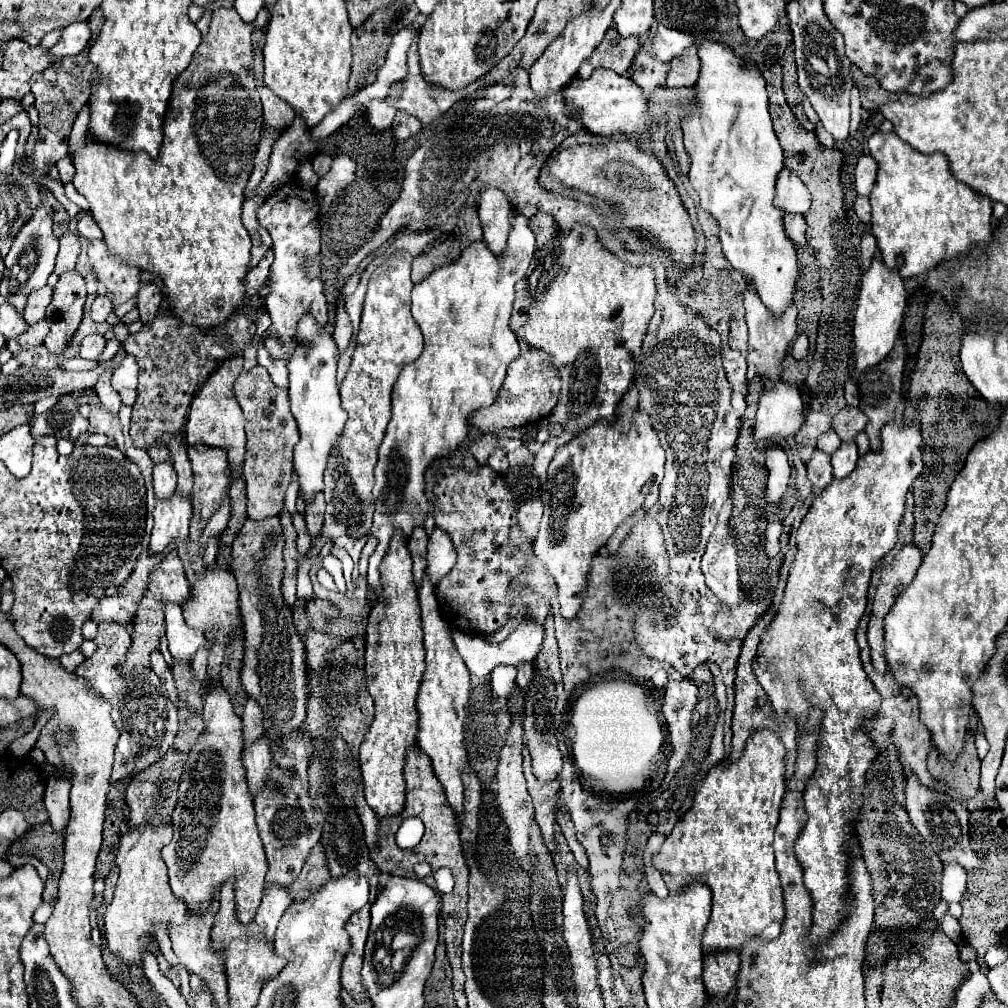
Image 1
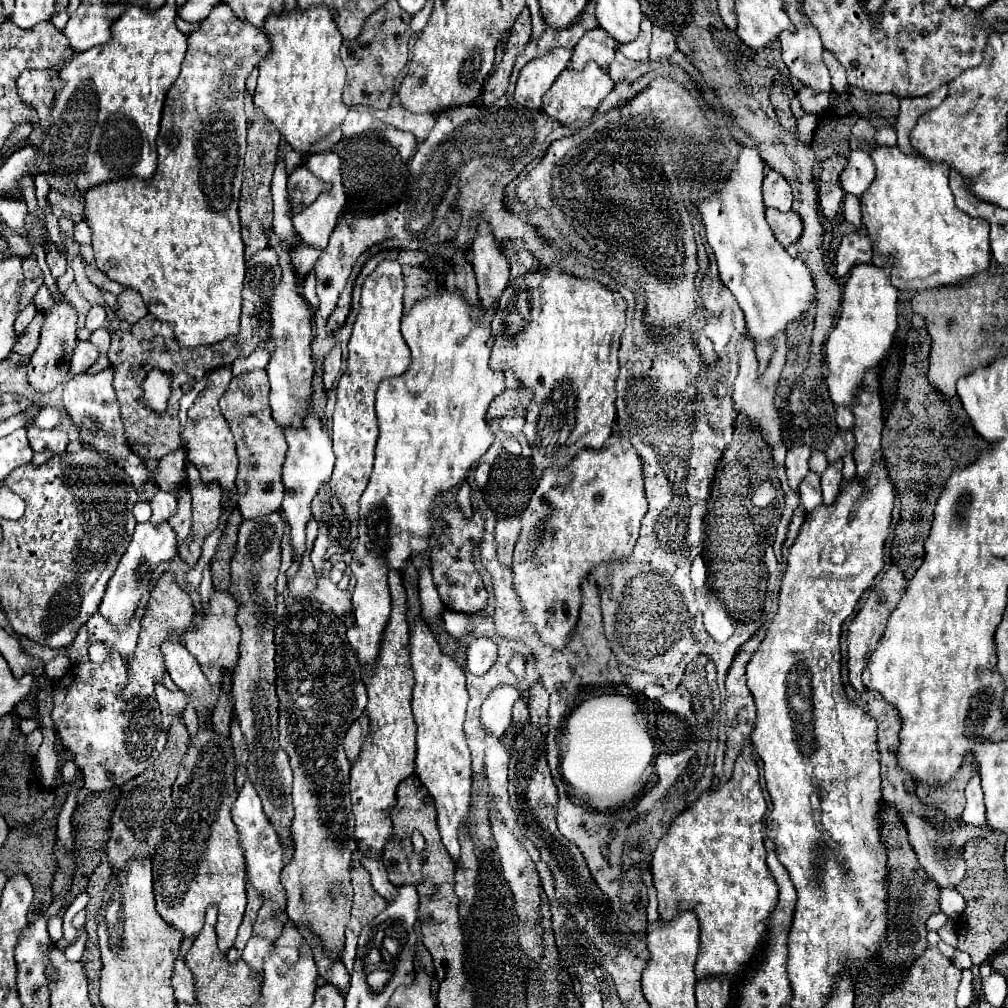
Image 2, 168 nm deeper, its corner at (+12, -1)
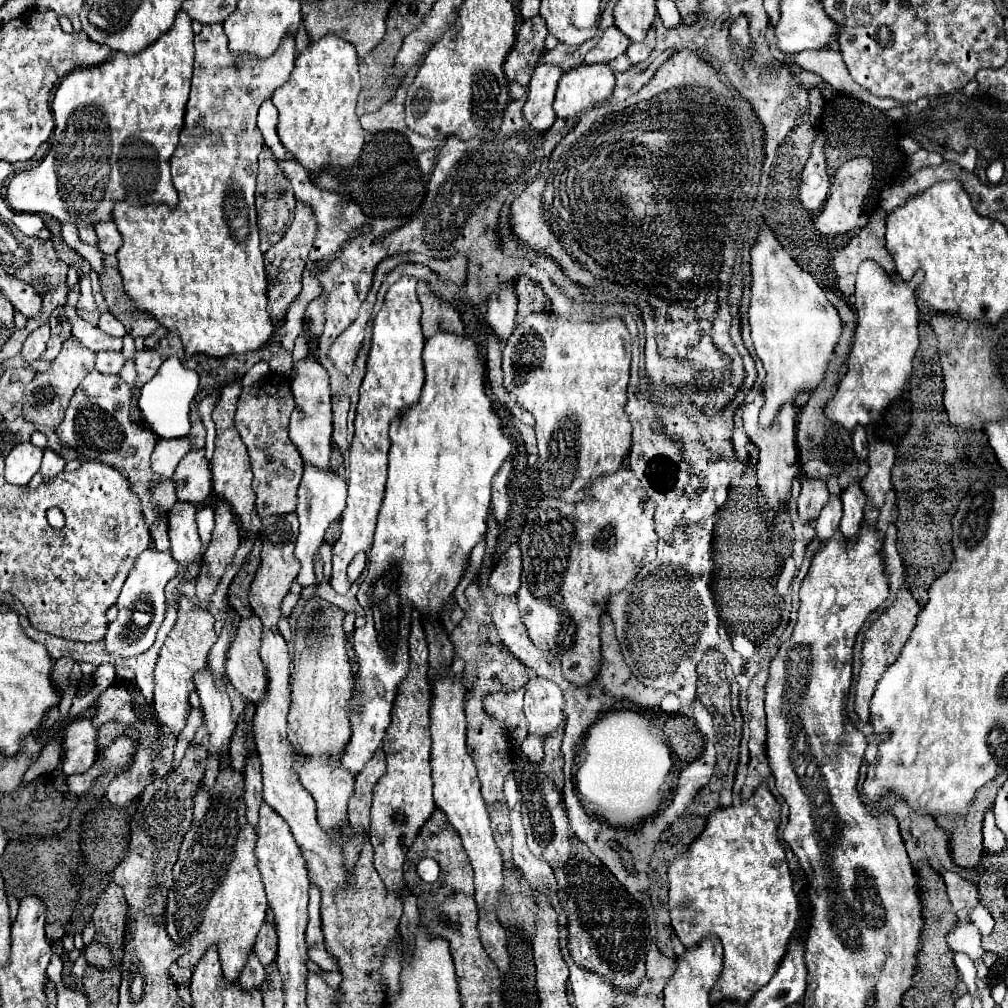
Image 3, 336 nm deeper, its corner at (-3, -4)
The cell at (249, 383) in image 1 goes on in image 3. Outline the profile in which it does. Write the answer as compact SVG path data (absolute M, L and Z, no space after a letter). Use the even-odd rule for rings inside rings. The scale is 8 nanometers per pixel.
M271 375L251 387L243 387L239 397L237 413L235 413L235 427L247 445L253 469L253 491L257 495L257 513L259 517L267 515L285 515L293 513L297 505L297 487L303 475L303 461L299 451L291 443L287 435L289 415L295 407L293 393L289 381L279 375Z

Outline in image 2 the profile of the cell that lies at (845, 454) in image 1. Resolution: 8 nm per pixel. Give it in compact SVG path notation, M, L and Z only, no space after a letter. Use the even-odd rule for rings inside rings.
M832 462L822 474L822 492L824 492L824 504L832 504L838 496L838 486L842 482L842 462Z

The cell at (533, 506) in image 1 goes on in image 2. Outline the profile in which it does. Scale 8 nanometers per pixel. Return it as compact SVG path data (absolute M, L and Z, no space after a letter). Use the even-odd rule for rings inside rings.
M518 516L504 518L504 520L500 520L500 522L496 524L498 560L500 560L504 566L510 566L510 564L512 564L512 552L514 552L514 546L516 546L516 542L518 542L520 530L522 530L522 524L520 524L520 518L518 518Z

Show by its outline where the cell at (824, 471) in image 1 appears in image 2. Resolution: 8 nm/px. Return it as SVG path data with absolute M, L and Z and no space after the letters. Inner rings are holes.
M810 472L810 474L802 480L798 492L800 492L800 500L802 500L804 508L806 508L806 512L812 512L818 504L822 504L820 476L818 476L816 472Z

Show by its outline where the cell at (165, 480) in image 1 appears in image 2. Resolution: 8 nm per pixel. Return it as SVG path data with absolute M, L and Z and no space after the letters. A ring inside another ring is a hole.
M156 486L156 492L150 500L150 508L152 508L152 518L150 518L152 522L168 520L176 512L176 494L160 490L160 486Z

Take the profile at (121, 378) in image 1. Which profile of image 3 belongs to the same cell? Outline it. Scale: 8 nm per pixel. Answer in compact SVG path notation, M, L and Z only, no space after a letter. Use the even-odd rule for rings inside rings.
M93 369L75 391L65 411L65 419L57 427L57 437L63 447L75 449L79 459L101 461L121 471L123 477L131 481L131 491L141 501L141 513L147 525L175 505L175 483L171 479L157 477L151 469L149 459L157 439L129 419L129 387L119 375L103 375Z

